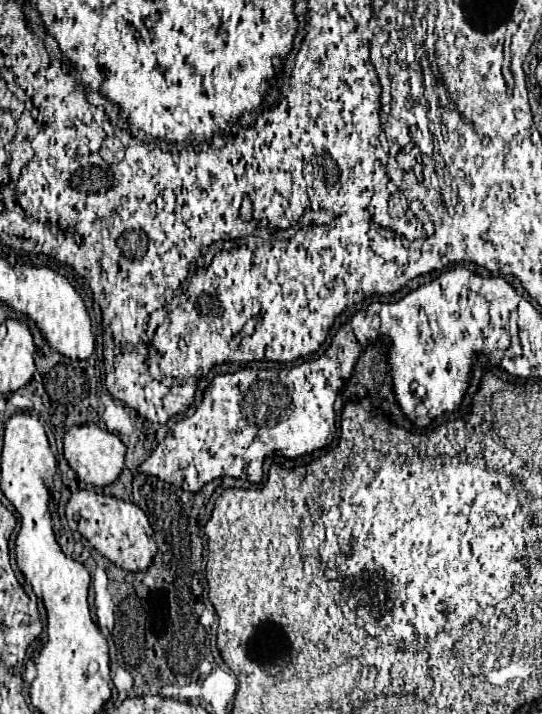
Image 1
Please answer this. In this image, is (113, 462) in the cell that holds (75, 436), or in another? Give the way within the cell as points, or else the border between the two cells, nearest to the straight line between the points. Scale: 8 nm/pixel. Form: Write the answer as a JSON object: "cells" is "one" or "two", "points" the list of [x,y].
{"cells":"one","points":[[95,451]]}

